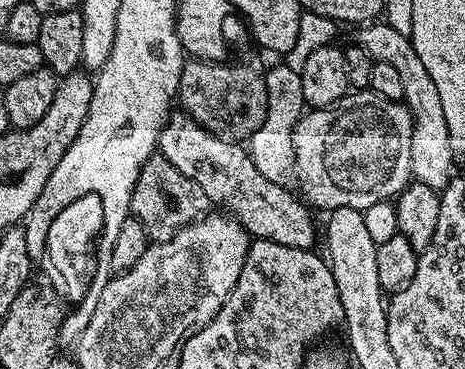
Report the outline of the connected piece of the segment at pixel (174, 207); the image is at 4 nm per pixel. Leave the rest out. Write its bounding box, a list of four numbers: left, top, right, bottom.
[130,155,210,238]

